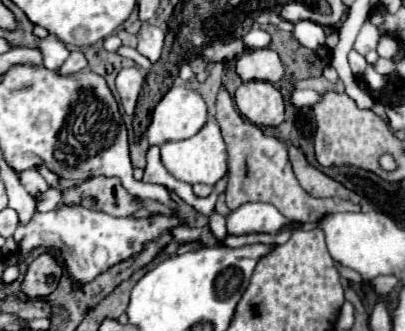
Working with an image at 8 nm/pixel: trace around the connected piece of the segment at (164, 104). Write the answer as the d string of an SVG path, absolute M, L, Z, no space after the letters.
M175 82L153 108L145 138L157 146L169 140L185 140L197 134L207 118L205 100L185 84Z

